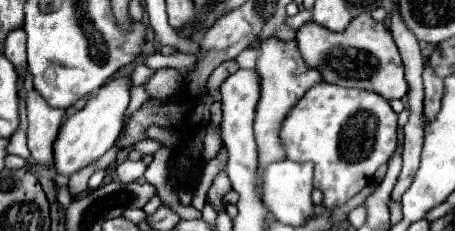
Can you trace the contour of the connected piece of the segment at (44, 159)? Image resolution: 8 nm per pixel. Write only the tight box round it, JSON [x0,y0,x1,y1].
[27,90,65,166]

